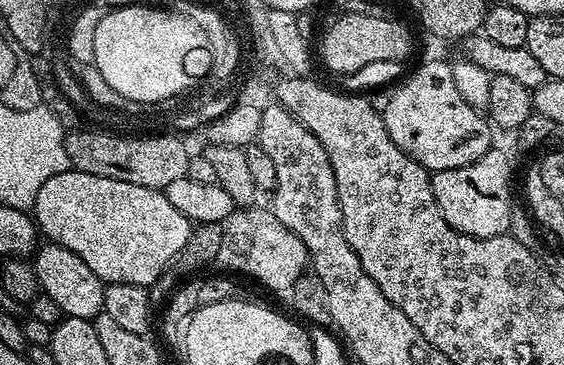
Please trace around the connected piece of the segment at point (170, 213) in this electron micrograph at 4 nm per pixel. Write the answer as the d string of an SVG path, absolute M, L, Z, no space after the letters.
M75 169L50 177L38 189L34 218L47 242L78 253L105 285L125 283L146 288L173 266L194 228L166 201L163 190L94 177L94 173Z

